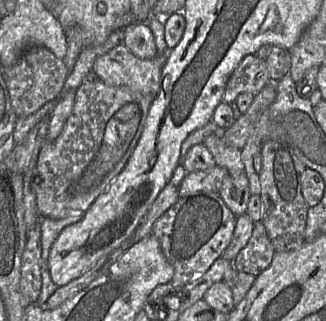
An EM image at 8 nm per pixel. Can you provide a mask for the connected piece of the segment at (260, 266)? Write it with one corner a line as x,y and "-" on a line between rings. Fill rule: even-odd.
259,221
254,224
252,235
247,245
237,254
233,266
257,277
269,267
275,253
265,226

